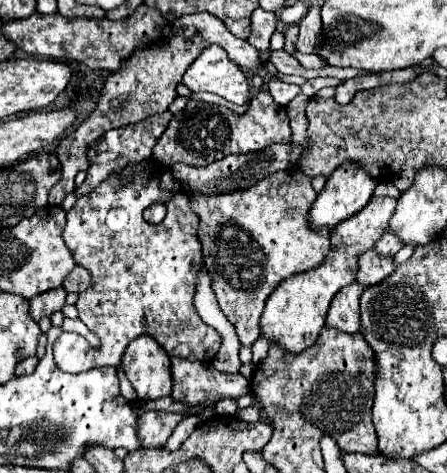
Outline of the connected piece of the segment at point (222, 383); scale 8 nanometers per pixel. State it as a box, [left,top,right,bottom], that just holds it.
[172,358,250,406]

